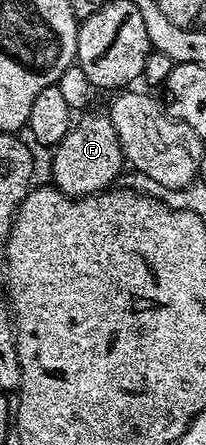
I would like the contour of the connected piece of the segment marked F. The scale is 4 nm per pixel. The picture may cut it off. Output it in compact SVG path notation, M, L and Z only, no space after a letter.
M91 111L75 120L66 137L62 137L62 141L52 151L50 179L64 195L83 197L107 191L115 184L112 182L119 177L120 170L126 167L124 151L120 147L118 133L114 133L111 114Z

